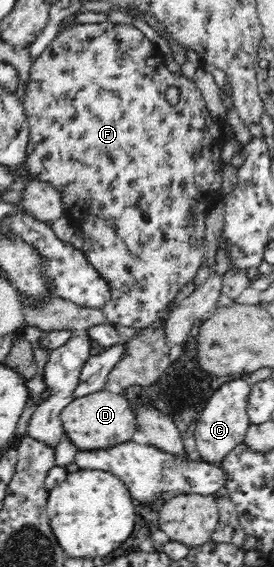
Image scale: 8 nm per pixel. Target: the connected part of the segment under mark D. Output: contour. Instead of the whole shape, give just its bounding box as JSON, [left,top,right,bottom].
[60,388,137,451]

